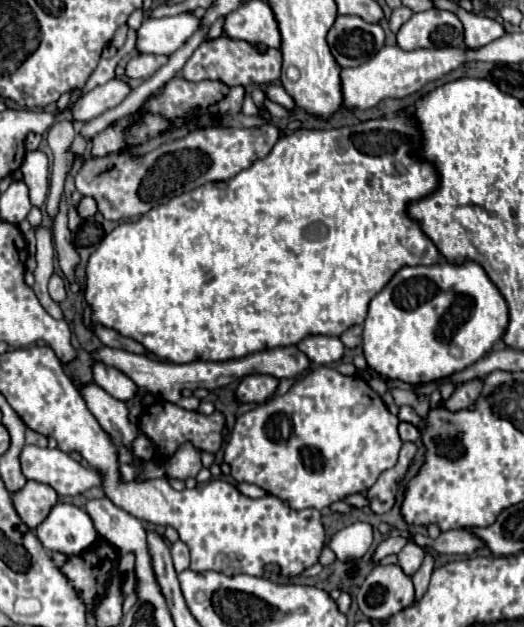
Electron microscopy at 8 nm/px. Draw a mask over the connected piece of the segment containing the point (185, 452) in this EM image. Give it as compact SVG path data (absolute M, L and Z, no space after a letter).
M185 444L171 458L165 474L167 474L167 478L185 482L187 478L195 478L201 468L203 468L201 466L201 452L193 444Z

